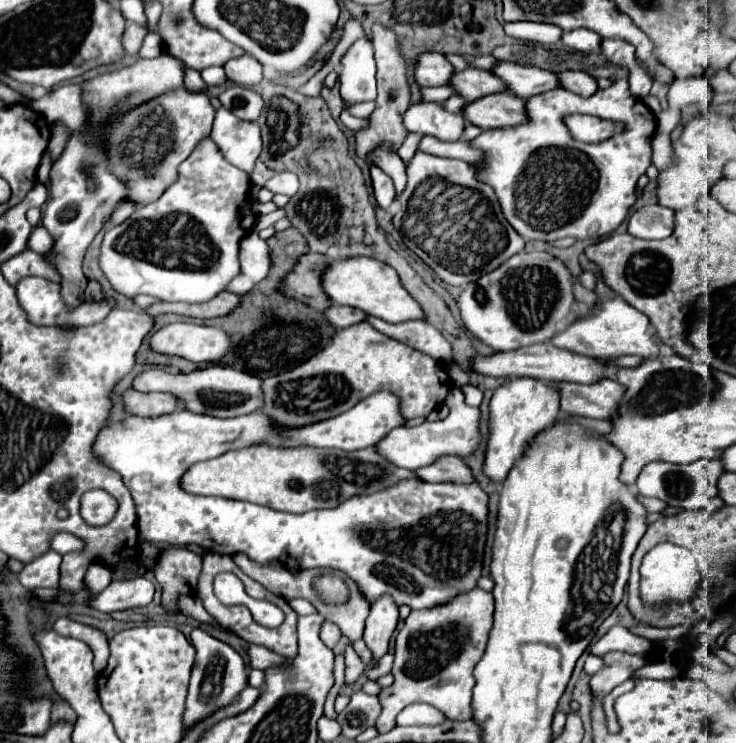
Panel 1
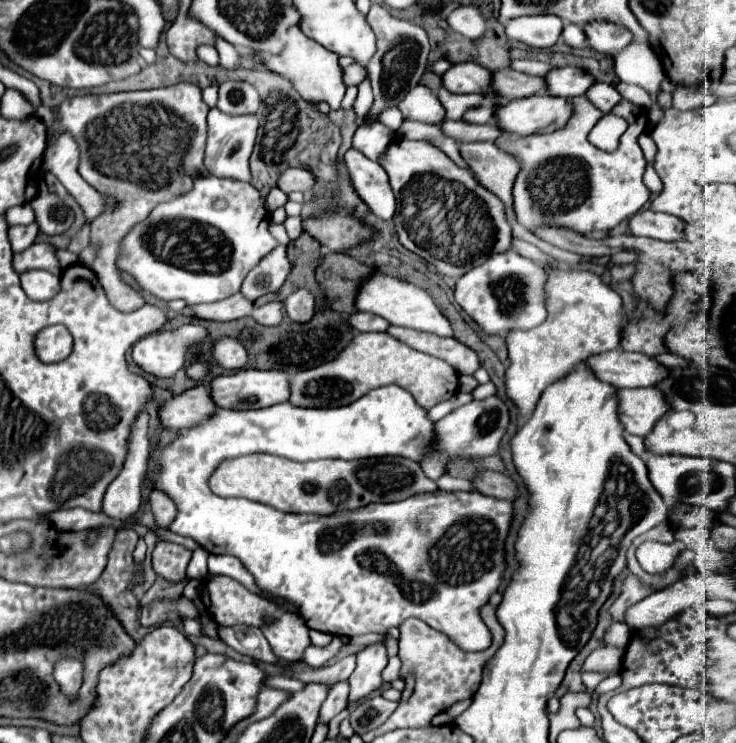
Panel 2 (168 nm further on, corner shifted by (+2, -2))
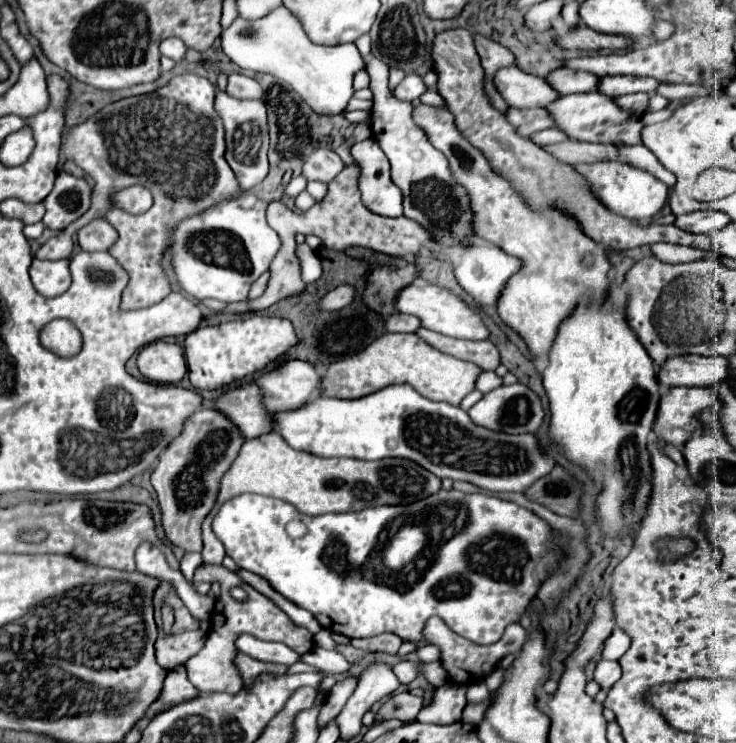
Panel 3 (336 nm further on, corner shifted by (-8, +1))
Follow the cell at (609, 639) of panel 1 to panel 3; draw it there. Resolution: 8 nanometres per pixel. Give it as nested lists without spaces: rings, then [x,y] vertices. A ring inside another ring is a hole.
[[[600,659],[600,661],[596,663],[594,679],[600,683],[602,689],[610,689],[620,677],[622,677],[622,669],[620,669],[620,663],[618,663],[618,661]]]

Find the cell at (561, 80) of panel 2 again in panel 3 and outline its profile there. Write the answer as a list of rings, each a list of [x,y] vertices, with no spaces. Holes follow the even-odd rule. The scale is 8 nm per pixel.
[[[602,77],[602,85],[598,87],[598,91],[602,91],[608,97],[618,97],[618,95],[626,95],[626,93],[652,93],[658,87],[658,81],[654,81],[652,77]]]

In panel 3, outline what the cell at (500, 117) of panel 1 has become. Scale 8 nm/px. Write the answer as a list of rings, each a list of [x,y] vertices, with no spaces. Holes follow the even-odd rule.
[[[594,91],[594,93],[580,93],[580,95],[564,95],[554,101],[554,105],[546,105],[546,111],[554,119],[556,127],[564,131],[570,139],[576,141],[590,141],[590,143],[624,143],[624,145],[640,145],[642,137],[642,121],[630,117],[628,111],[620,109],[614,99]]]

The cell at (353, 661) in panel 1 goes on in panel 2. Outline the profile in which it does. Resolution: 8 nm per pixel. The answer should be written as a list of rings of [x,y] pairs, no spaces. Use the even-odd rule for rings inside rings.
[[[340,682],[332,686],[328,692],[328,698],[320,708],[318,724],[328,724],[336,714],[340,714],[346,708],[346,698],[348,698],[348,682]]]

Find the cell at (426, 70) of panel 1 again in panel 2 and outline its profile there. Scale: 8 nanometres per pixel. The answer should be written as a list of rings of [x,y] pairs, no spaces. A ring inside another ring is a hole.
[[[474,62],[454,64],[442,76],[442,84],[450,92],[464,92],[464,94],[474,92],[474,94],[482,94],[482,96],[490,98],[496,108],[500,108],[502,104],[506,104],[506,100],[494,92],[492,72],[486,70],[486,68],[482,68],[480,64],[474,64]]]

